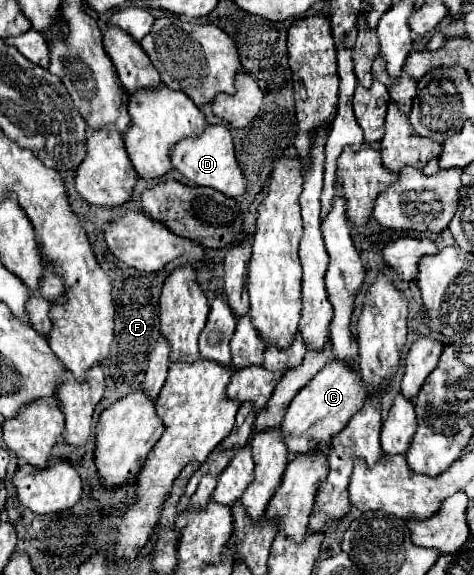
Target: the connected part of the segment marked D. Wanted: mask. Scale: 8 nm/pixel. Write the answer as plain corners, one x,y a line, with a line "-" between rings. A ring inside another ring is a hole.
208,125
198,139
182,139
172,151
172,165
198,187
212,187
228,197
240,197
246,191
246,177
236,163
232,135
224,125

